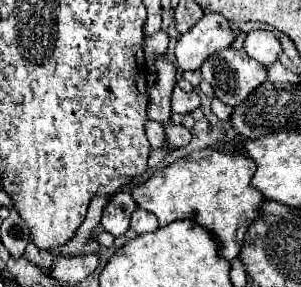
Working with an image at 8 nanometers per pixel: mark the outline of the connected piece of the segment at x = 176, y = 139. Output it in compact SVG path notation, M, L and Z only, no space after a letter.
M169 122L169 124L163 124L163 128L165 128L165 136L167 136L167 146L173 150L185 148L191 142L191 132L185 126Z

